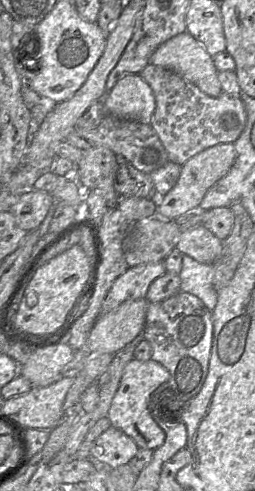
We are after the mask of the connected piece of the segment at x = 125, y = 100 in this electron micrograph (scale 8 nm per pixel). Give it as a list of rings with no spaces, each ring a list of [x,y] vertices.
[[[139,75],[120,79],[104,99],[108,115],[150,124],[155,111],[155,98],[151,87]]]

